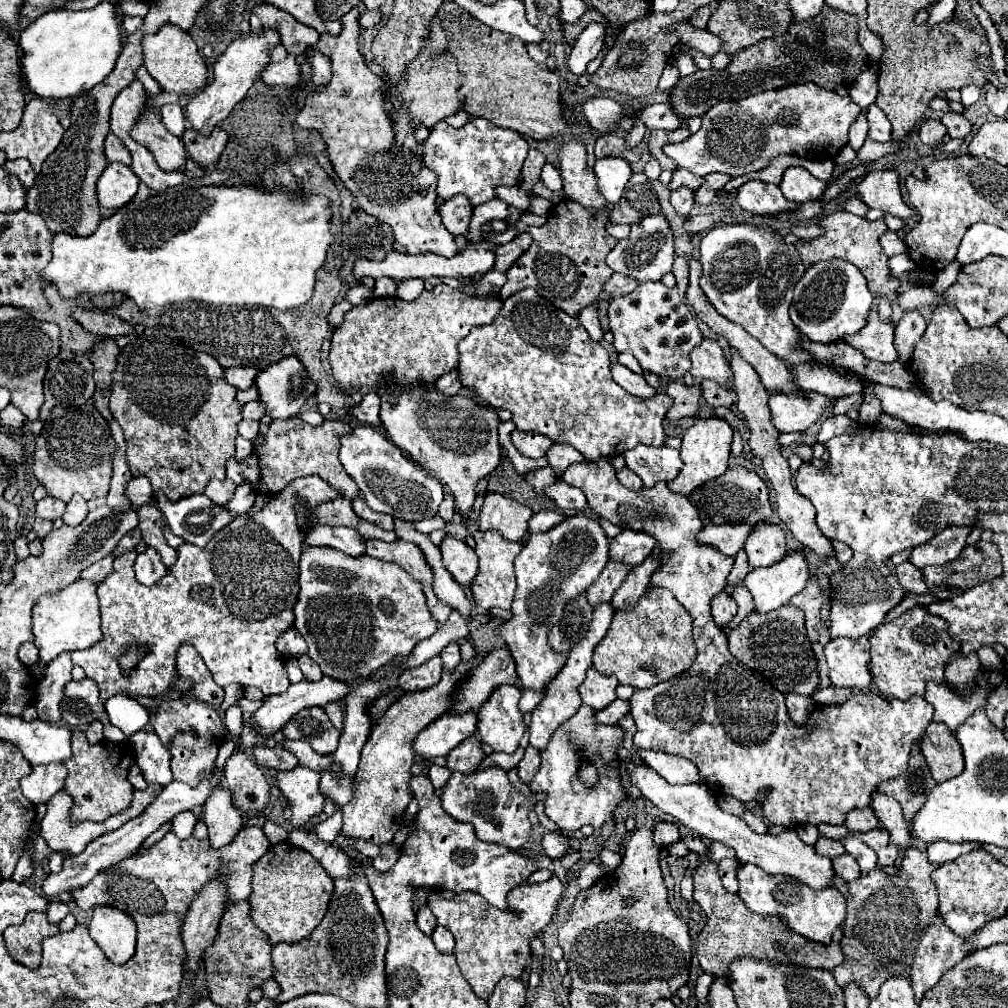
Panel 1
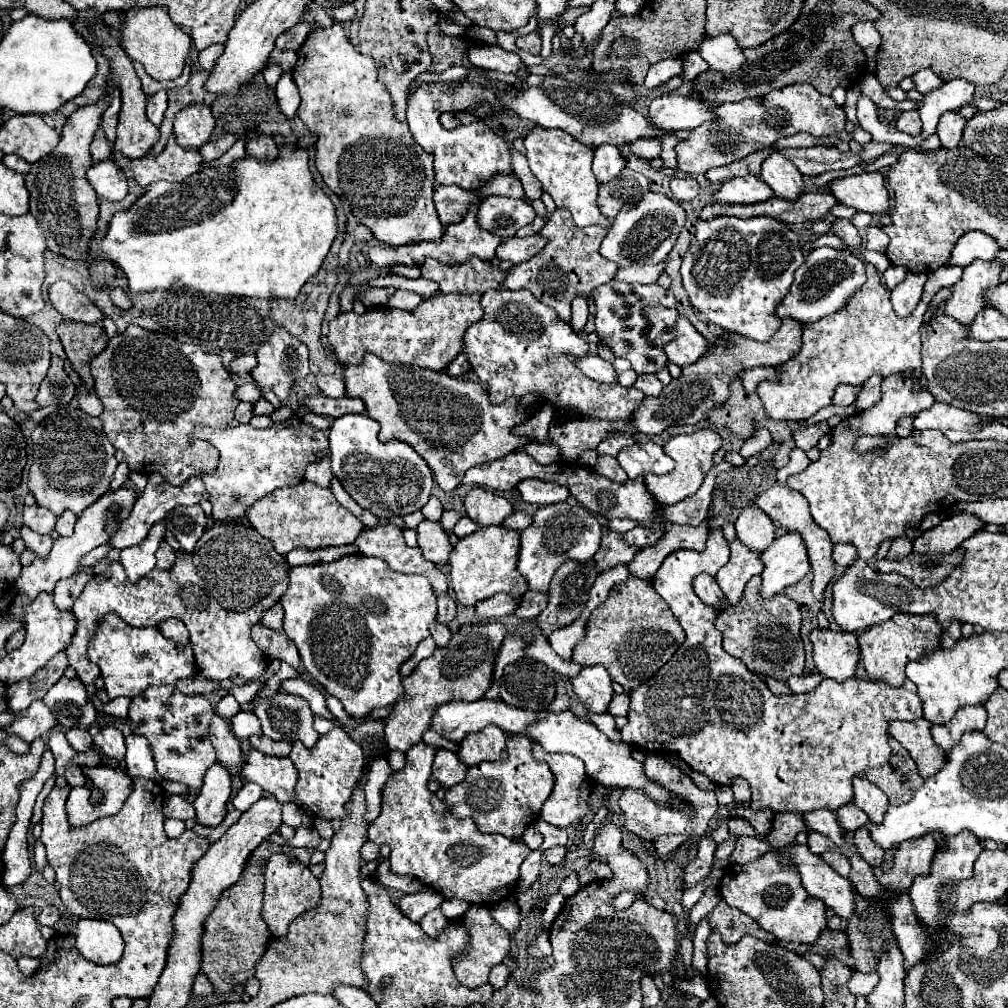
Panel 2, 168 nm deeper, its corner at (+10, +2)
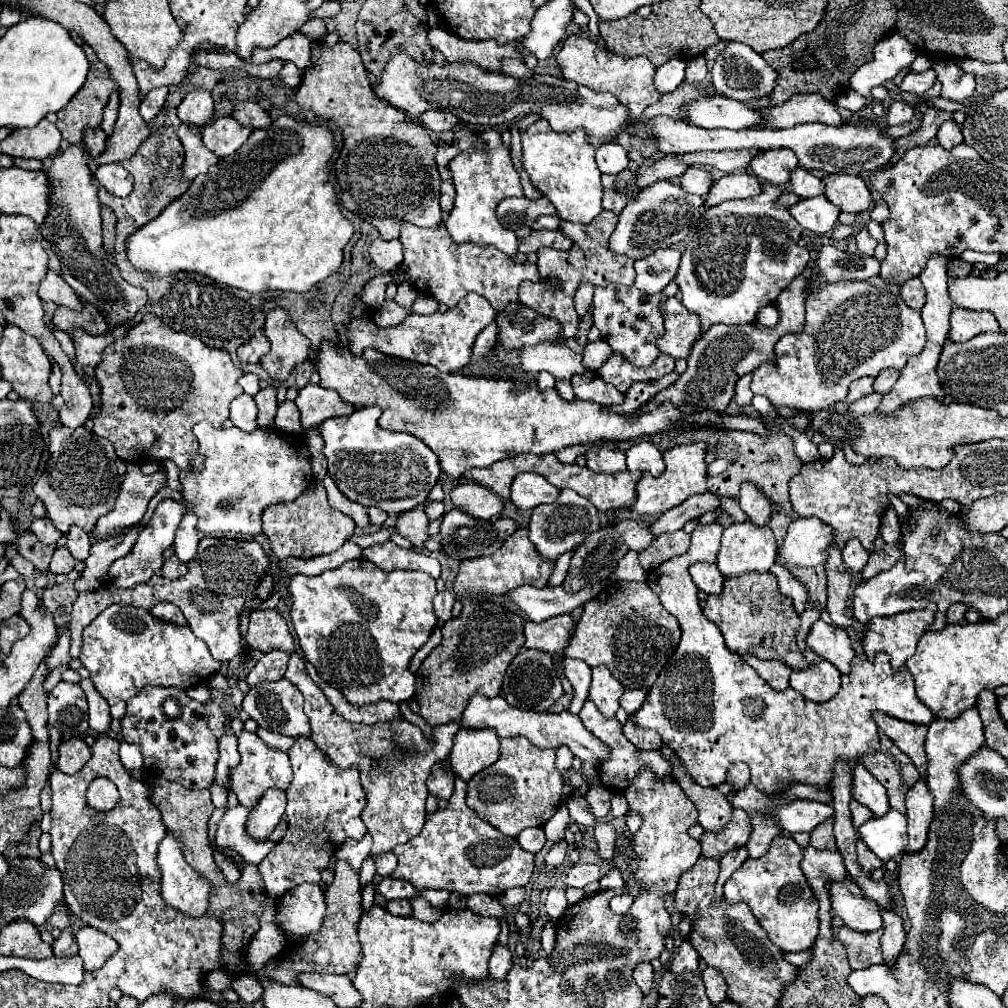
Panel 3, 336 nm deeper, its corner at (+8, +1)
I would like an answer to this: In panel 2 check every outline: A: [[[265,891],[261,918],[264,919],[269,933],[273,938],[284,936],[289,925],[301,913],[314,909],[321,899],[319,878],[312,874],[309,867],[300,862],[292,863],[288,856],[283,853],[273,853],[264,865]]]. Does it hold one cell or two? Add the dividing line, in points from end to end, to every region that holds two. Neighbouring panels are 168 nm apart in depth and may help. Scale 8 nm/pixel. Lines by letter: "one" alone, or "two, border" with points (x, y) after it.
A: one

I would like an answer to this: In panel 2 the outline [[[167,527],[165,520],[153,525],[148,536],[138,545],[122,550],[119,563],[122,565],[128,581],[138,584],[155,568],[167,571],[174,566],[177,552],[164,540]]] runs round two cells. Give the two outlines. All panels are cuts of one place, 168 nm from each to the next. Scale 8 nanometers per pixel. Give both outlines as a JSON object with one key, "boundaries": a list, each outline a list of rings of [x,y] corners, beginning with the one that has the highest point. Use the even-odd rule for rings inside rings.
{"boundaries":[[[[165,520],[153,525],[148,536],[140,541],[138,545],[122,550],[119,563],[122,565],[128,581],[138,584],[141,579],[155,569],[157,562],[155,553],[164,540],[167,527]]],[[[162,541],[158,551],[155,553],[157,562],[155,568],[161,569],[161,571],[167,571],[174,566],[177,558],[177,552],[173,551],[165,541]]]]}

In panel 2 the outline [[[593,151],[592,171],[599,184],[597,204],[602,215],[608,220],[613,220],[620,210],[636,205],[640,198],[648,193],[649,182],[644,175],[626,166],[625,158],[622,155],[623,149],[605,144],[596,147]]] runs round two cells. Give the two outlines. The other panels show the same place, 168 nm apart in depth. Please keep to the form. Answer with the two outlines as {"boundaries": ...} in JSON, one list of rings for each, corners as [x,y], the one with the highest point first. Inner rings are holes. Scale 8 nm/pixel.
{"boundaries":[[[[605,144],[596,147],[593,156],[592,171],[598,184],[608,183],[619,177],[620,172],[626,166],[625,158],[622,155],[623,149],[614,145]]],[[[626,167],[615,180],[599,184],[597,204],[602,215],[613,220],[620,210],[636,205],[648,191],[646,177]]]]}

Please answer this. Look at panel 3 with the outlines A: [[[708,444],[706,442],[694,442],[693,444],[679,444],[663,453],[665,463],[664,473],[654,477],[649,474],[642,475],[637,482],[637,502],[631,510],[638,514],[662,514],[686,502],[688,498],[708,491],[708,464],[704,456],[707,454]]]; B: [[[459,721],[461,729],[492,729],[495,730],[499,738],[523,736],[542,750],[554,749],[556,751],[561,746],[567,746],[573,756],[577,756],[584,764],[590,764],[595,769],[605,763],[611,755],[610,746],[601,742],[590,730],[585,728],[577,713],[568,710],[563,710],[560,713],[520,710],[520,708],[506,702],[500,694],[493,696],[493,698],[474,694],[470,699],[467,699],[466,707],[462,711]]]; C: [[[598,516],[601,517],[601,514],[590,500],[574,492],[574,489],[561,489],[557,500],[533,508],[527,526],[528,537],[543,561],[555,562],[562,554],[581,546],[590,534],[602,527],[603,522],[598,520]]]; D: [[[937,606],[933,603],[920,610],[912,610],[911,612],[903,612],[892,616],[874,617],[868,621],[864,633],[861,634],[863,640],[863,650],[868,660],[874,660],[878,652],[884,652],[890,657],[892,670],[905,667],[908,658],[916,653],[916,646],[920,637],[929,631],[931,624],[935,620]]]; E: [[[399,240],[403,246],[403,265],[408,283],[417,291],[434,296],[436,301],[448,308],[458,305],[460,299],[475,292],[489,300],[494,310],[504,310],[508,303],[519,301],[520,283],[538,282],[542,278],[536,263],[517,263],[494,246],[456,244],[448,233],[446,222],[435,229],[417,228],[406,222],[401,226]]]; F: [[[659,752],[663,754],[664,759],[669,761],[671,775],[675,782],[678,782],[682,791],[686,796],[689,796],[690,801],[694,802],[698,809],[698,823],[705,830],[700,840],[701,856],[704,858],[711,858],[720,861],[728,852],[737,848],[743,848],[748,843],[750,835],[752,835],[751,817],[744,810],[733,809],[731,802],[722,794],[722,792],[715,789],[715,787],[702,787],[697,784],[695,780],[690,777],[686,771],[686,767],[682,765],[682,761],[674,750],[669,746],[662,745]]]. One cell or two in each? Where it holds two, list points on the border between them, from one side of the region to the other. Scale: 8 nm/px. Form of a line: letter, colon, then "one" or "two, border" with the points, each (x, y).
A: one
B: one
C: one
D: one
E: one
F: two, border (733, 809), (729, 820), (720, 831), (705, 832)

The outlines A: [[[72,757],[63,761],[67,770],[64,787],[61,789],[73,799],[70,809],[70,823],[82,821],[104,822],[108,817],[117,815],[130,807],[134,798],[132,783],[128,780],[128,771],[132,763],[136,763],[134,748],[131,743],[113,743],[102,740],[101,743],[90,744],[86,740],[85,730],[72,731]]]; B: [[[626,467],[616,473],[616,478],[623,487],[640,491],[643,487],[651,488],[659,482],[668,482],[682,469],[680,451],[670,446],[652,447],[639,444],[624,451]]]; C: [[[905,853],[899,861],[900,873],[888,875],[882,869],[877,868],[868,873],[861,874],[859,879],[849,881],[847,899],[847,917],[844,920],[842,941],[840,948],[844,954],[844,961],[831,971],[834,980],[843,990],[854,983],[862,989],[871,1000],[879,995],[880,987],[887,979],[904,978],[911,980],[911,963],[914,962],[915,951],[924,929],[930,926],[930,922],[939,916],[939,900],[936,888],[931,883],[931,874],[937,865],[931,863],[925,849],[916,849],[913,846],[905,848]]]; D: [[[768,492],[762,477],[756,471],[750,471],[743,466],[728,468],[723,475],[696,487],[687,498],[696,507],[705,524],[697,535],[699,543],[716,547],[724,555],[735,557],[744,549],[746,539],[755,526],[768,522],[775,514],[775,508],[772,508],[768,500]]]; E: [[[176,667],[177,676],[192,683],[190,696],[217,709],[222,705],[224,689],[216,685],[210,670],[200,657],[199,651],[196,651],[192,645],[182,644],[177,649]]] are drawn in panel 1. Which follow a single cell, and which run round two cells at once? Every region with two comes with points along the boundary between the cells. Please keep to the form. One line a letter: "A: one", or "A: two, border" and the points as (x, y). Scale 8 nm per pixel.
A: one
B: two, border (626, 467), (641, 480), (644, 486)
C: one
D: two, border (705, 525), (709, 523), (744, 523), (754, 527)
E: one

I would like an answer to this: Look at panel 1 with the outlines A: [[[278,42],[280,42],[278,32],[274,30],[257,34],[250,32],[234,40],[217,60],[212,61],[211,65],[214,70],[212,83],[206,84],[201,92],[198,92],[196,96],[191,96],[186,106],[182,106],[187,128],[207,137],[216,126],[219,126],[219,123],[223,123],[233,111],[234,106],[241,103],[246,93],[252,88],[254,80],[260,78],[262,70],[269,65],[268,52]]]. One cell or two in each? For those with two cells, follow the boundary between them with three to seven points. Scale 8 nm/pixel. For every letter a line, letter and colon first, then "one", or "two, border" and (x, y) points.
A: one

